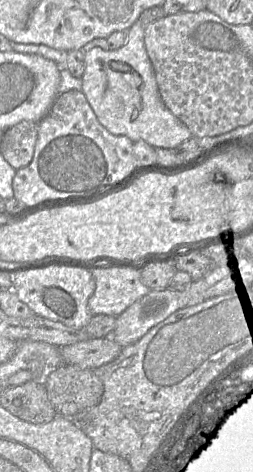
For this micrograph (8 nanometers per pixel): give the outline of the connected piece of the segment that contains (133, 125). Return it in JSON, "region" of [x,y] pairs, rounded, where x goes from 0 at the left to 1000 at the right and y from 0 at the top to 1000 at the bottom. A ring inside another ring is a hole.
{"region":[[[538,47],[502,64],[494,93],[462,106],[368,100],[332,112],[324,195],[391,261],[447,286],[506,290],[526,303],[549,297],[609,314],[684,314],[759,290],[747,273],[660,229],[636,210],[613,155],[569,95],[573,55]]]}

